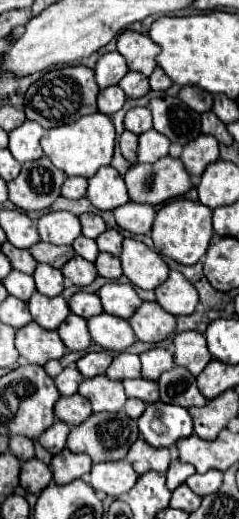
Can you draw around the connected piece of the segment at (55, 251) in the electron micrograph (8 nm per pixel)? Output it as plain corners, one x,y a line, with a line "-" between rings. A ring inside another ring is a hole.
43,241
35,243
29,251
39,263
47,263
47,265
57,267
57,269
61,269
69,259
75,257
75,249
73,247
57,247
57,245
43,243

